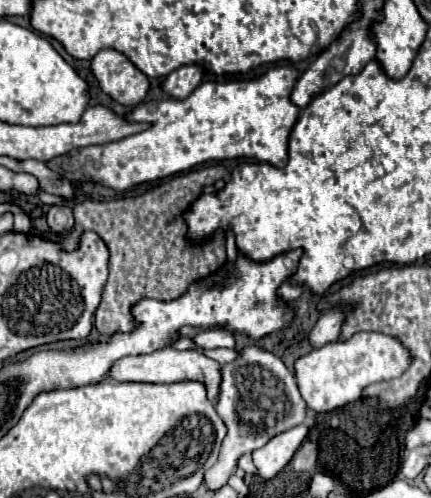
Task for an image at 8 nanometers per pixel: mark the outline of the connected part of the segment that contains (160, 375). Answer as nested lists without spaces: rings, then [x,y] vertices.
[[[174,347],[158,349],[154,353],[124,357],[110,369],[114,381],[136,381],[136,383],[178,383],[178,381],[200,381],[208,391],[208,399],[216,403],[220,395],[220,363],[206,357],[202,351],[176,351]]]

